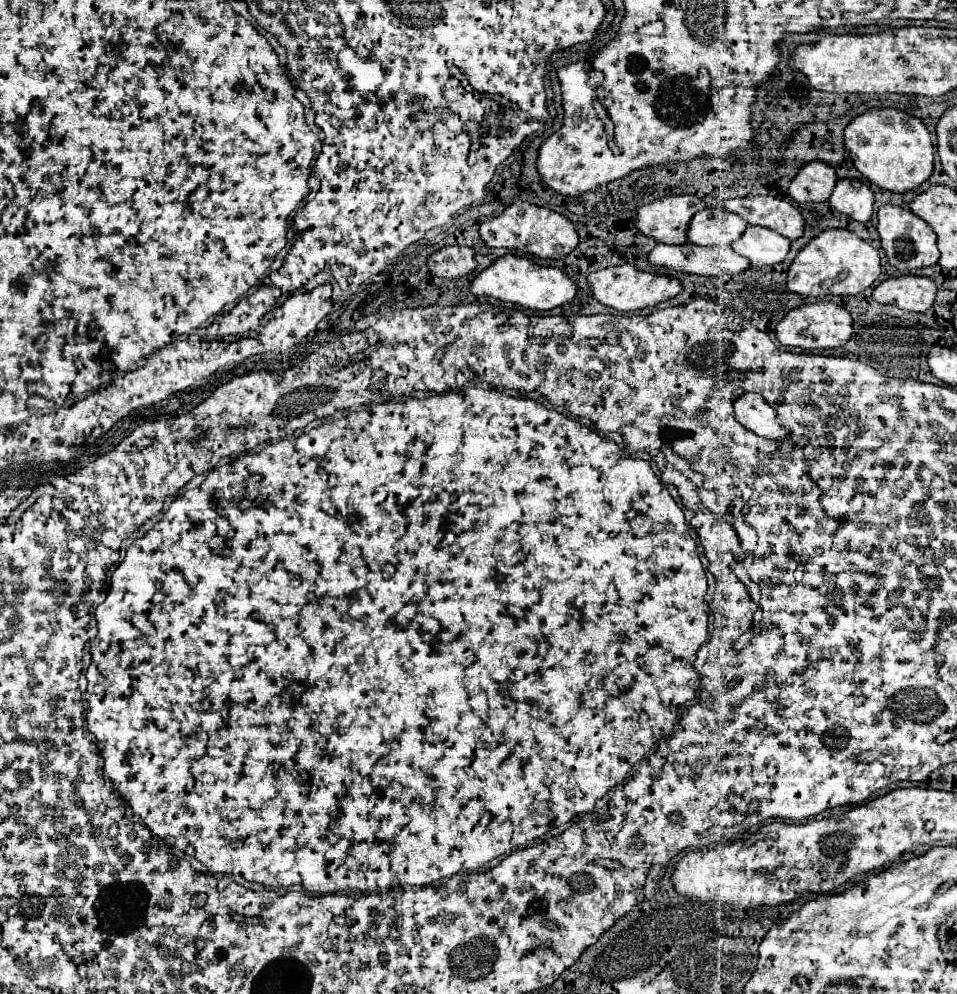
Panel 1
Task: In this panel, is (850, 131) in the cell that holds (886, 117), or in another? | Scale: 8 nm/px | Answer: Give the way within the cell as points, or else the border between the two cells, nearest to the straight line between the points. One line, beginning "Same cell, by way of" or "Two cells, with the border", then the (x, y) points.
Same cell, by way of (866, 120)

